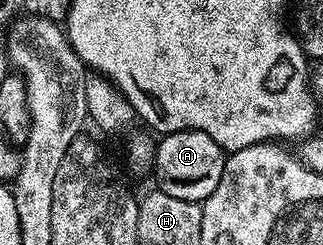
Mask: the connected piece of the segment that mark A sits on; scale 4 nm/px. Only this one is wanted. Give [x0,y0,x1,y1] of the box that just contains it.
[154,129,226,202]

